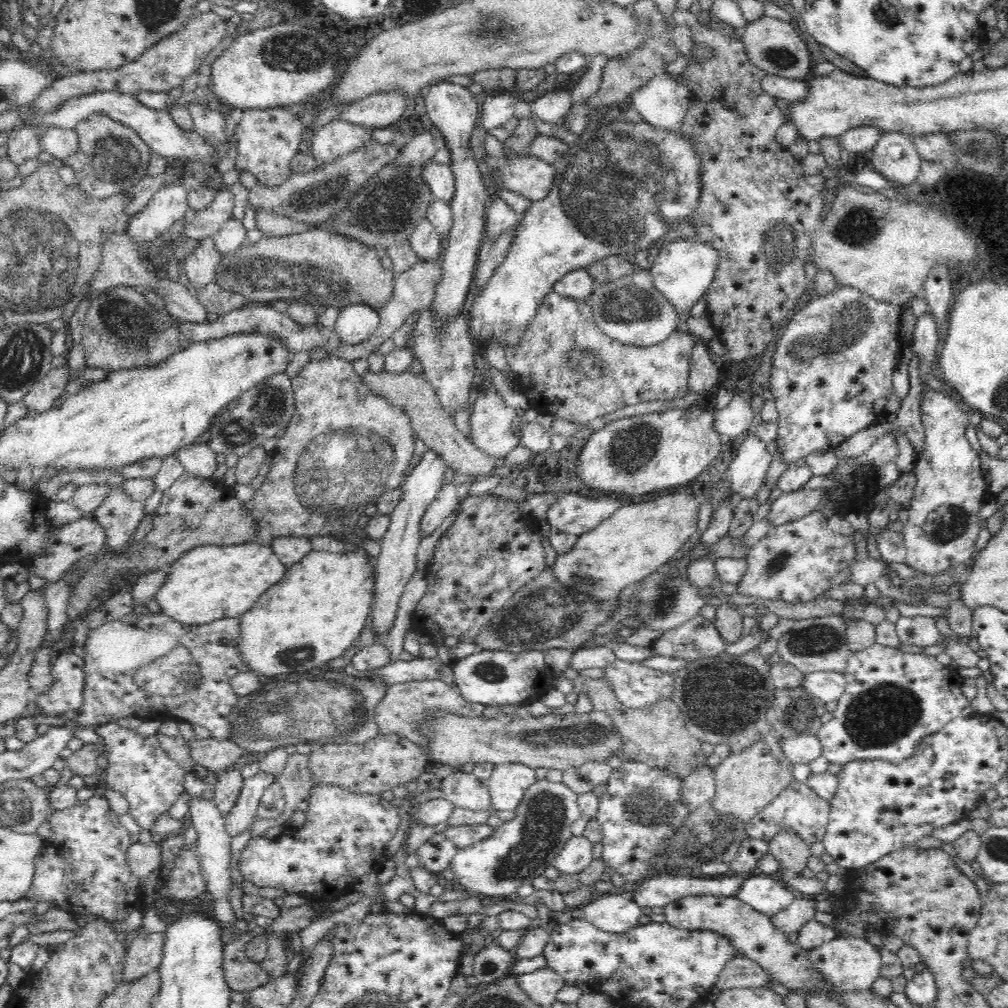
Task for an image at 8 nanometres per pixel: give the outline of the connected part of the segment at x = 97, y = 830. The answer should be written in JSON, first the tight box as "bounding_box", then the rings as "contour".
{"bounding_box":[24,795,145,922],"contour":[[[93,795],[88,800],[85,800],[83,804],[78,802],[78,804],[76,804],[74,807],[62,811],[51,811],[50,825],[53,834],[49,841],[46,839],[43,840],[43,844],[41,846],[42,850],[39,851],[39,854],[34,860],[35,874],[32,880],[32,886],[30,886],[30,890],[24,894],[24,899],[31,899],[34,897],[34,899],[38,899],[38,902],[51,901],[54,907],[64,909],[74,916],[96,915],[111,922],[116,922],[116,920],[126,920],[126,918],[128,918],[132,912],[136,912],[136,910],[143,911],[145,904],[142,892],[143,882],[141,882],[140,879],[135,878],[127,863],[127,850],[131,845],[130,833],[128,833],[128,831],[122,827],[122,824],[118,821],[118,818],[119,816],[116,816],[116,814],[111,812],[106,797],[101,797],[98,795]]]}

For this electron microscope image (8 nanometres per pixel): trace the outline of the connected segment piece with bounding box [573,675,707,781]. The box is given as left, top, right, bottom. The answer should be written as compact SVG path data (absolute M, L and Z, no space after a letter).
M579 675L573 683L576 693L585 693L591 700L593 710L607 712L613 720L613 727L623 742L623 748L615 752L615 755L622 761L643 762L652 768L664 769L678 775L680 781L706 765L707 756L700 749L701 740L690 734L682 718L682 711L673 699L662 698L652 706L636 710L620 704L604 678L594 680Z

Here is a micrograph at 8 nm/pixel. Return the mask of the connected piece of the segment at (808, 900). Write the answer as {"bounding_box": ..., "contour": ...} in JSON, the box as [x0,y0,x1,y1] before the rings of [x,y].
{"bounding_box":[771,894,816,934],"contour":[[[797,894],[785,909],[771,916],[774,927],[786,934],[798,932],[808,920],[814,918],[814,914],[816,914],[816,899],[816,897]]]}

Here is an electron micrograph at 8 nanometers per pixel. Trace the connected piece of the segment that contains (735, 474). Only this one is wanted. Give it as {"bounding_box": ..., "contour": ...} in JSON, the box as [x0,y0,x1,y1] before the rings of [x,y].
{"bounding_box":[727,434,772,498],"contour":[[[755,434],[748,435],[727,472],[731,479],[731,490],[738,492],[743,498],[756,496],[765,482],[772,455],[766,450],[764,440],[760,440]]]}

